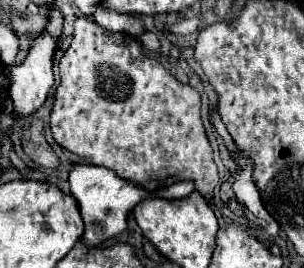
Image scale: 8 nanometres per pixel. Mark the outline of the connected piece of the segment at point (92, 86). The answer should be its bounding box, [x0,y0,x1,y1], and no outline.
[51,18,219,200]

